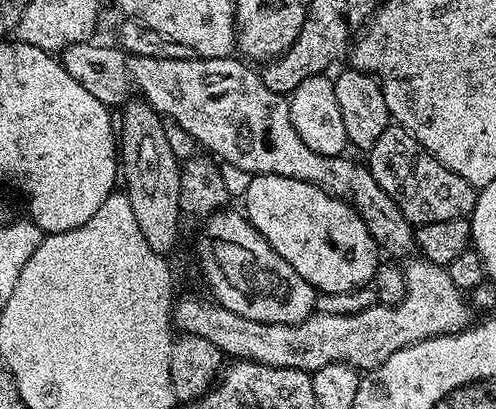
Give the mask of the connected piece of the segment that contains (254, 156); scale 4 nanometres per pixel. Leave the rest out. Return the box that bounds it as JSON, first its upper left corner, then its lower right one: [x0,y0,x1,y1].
[61,43,416,258]

